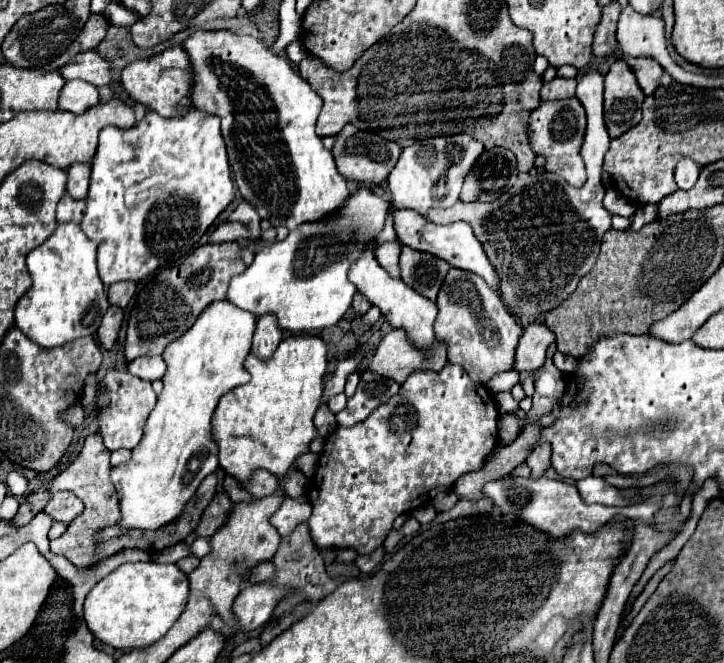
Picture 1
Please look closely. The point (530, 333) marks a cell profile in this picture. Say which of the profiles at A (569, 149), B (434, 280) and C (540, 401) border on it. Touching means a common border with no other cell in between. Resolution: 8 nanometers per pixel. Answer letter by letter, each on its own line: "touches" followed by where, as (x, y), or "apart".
A: apart
B: apart
C: touches (545, 359)

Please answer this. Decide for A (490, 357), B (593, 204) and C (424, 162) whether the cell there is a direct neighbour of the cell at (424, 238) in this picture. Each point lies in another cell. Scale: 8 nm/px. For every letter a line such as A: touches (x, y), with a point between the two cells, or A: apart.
A: touches (476, 274)
B: touches (477, 240)
C: touches (409, 209)

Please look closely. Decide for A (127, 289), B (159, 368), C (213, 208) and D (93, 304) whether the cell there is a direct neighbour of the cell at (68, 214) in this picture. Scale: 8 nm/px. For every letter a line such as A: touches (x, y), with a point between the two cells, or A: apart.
A: apart
B: apart
C: touches (83, 213)
D: touches (68, 221)

